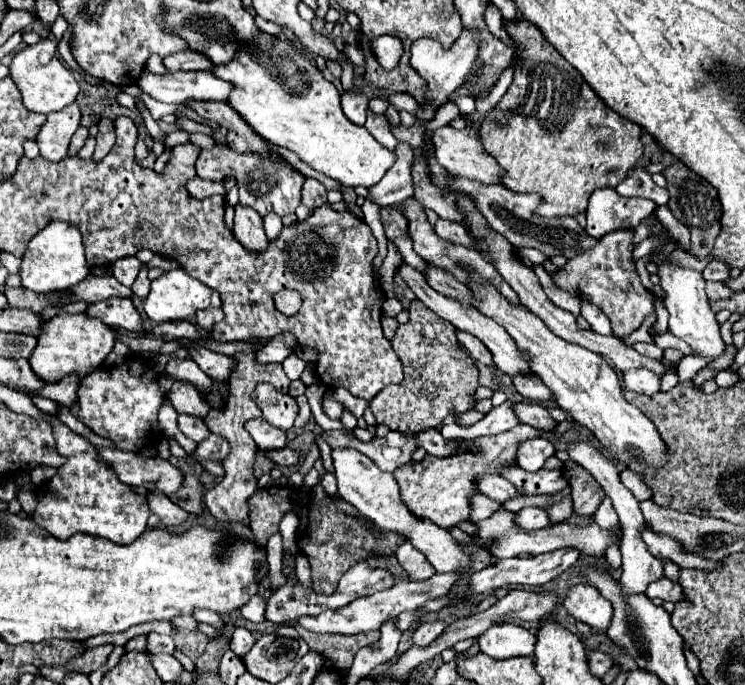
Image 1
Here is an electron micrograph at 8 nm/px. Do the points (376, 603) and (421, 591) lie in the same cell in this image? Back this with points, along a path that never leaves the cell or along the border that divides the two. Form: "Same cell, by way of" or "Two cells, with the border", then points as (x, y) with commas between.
Same cell, by way of (398, 592)

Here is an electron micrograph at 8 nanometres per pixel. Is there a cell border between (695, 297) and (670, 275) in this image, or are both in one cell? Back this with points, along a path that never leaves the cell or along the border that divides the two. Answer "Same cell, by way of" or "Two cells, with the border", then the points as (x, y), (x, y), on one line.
Same cell, by way of (683, 283)

